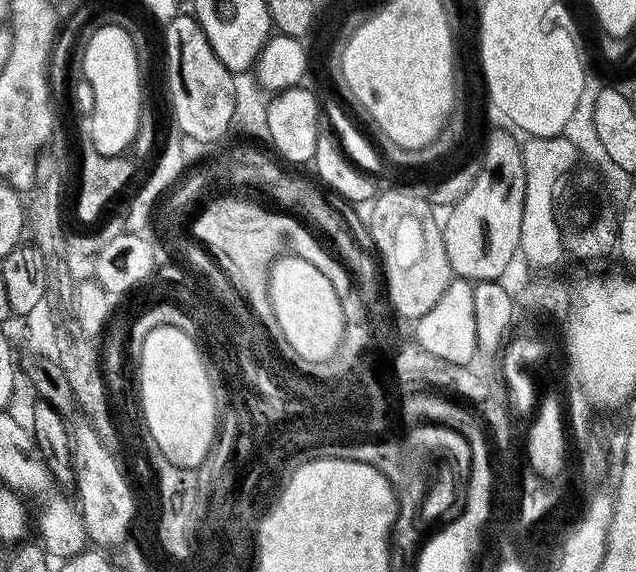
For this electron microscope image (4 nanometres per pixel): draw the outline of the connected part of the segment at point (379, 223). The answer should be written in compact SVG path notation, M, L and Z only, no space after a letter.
M393 187L380 195L381 192L368 210L369 235L377 246L383 287L392 310L416 321L435 306L455 278L444 249L442 224L429 216L435 211L432 202L409 187Z

